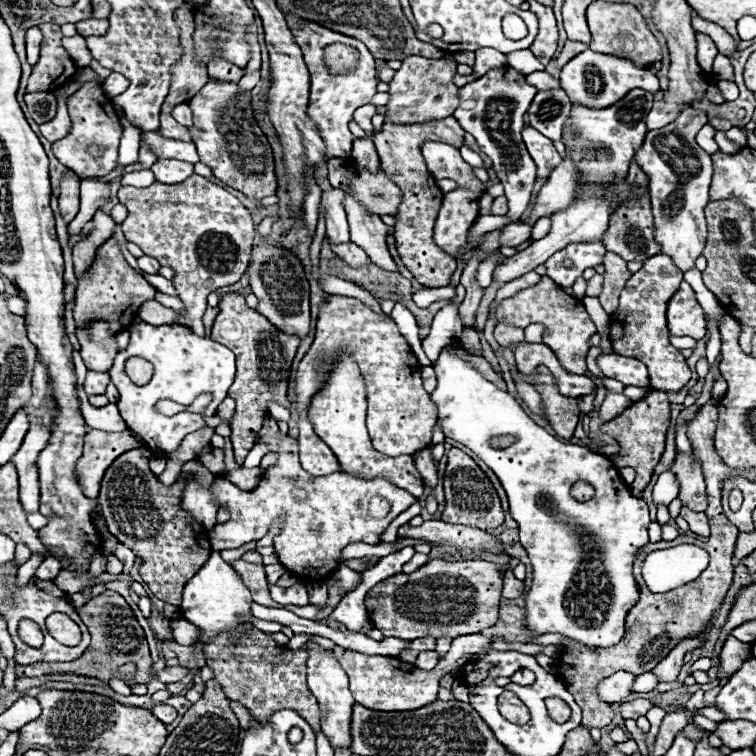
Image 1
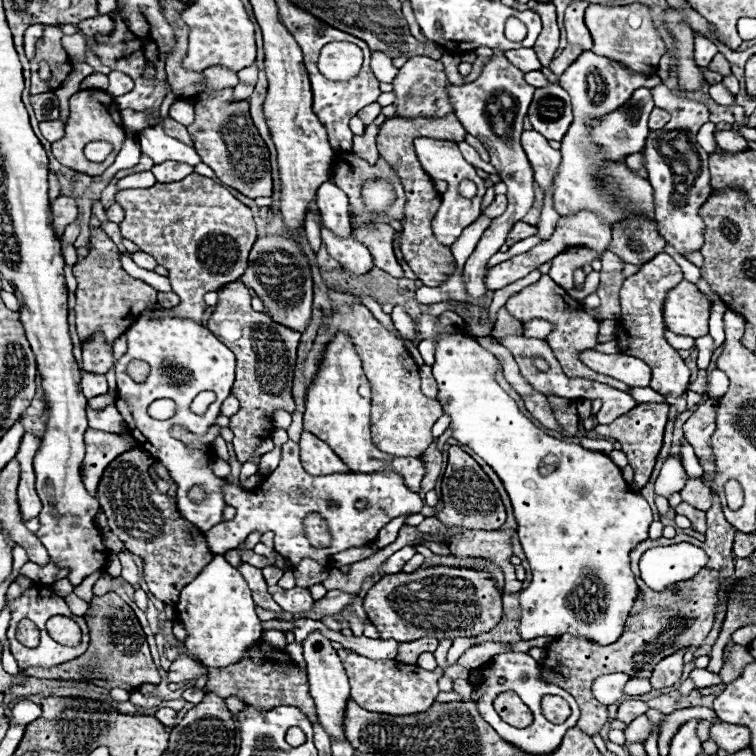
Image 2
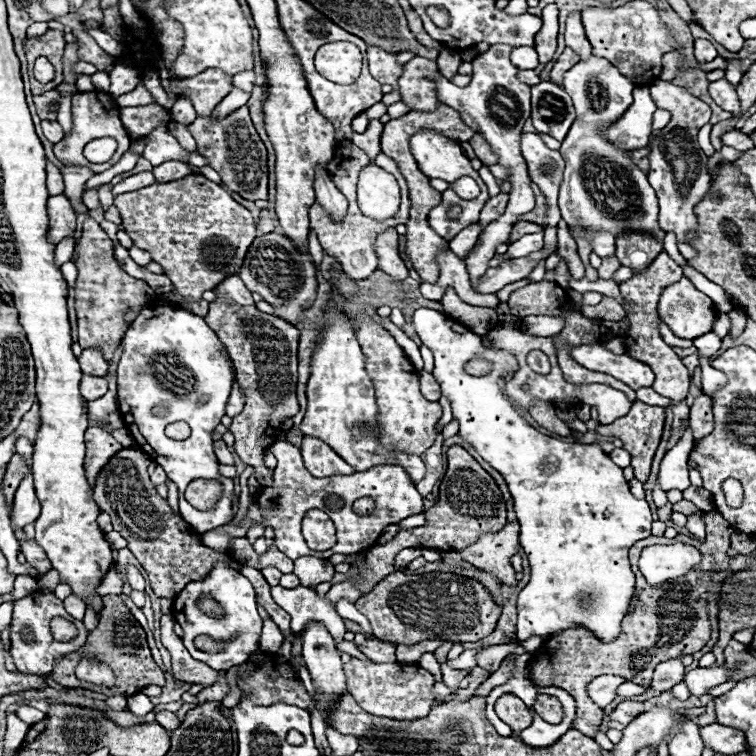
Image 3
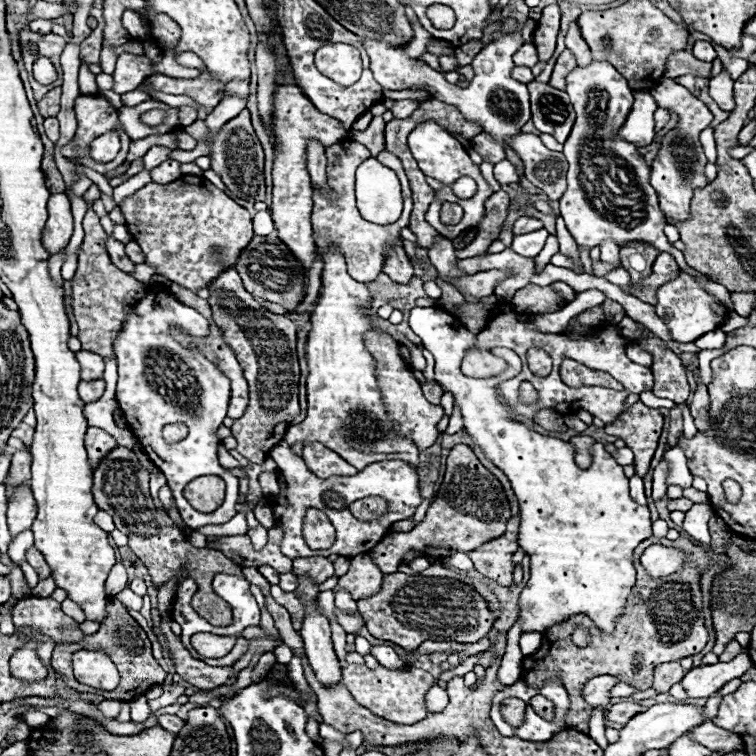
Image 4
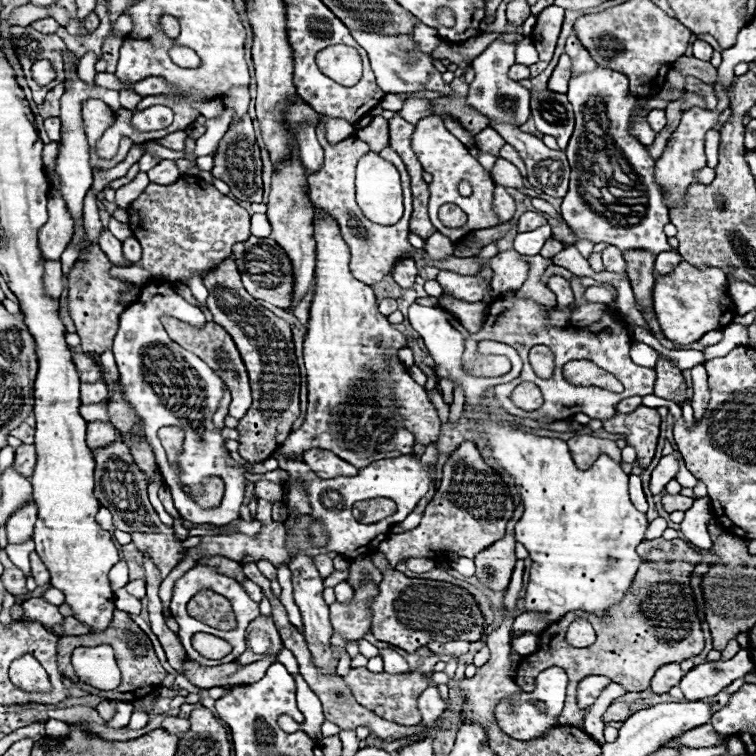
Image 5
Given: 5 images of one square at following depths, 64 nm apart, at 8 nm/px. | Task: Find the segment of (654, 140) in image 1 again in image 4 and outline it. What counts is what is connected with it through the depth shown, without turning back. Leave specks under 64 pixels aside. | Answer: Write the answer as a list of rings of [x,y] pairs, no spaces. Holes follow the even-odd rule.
[[[662,78],[660,84],[650,90],[650,94],[659,107],[675,111],[680,116],[676,128],[670,130],[662,138],[662,146],[658,150],[658,156],[652,162],[652,176],[650,176],[650,182],[656,188],[658,198],[660,198],[660,208],[664,212],[668,224],[674,224],[678,220],[688,218],[690,198],[692,198],[694,188],[704,188],[706,186],[704,166],[706,166],[708,160],[702,152],[702,146],[700,146],[698,138],[700,138],[700,132],[710,126],[714,116],[706,108],[704,102],[700,102],[696,96],[692,96],[686,88],[676,84],[672,79]]]

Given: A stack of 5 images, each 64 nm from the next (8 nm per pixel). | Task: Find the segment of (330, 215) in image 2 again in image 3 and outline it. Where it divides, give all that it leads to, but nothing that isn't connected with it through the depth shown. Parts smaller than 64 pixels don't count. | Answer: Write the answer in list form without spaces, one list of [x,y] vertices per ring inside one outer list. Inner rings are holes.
[[[326,168],[316,170],[314,178],[314,190],[316,190],[316,200],[334,216],[334,220],[340,220],[346,214],[346,198],[342,192],[332,184]]]

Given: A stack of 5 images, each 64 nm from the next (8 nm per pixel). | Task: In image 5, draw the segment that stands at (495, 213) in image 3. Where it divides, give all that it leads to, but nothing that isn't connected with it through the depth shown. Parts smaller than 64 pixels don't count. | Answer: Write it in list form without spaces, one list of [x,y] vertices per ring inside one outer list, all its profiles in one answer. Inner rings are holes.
[[[496,184],[496,190],[494,190],[494,212],[498,214],[500,222],[508,222],[516,212],[514,198],[500,184]]]

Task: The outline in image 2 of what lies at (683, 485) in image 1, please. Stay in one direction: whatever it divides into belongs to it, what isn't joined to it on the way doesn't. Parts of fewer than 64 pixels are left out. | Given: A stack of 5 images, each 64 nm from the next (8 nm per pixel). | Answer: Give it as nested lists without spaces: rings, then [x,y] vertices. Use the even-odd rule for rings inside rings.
[[[688,478],[686,486],[684,486],[684,490],[680,494],[682,494],[682,500],[684,502],[688,502],[690,506],[694,506],[698,510],[704,510],[704,512],[712,504],[712,492],[710,492],[710,488],[704,486],[704,482],[700,478],[698,480]]]

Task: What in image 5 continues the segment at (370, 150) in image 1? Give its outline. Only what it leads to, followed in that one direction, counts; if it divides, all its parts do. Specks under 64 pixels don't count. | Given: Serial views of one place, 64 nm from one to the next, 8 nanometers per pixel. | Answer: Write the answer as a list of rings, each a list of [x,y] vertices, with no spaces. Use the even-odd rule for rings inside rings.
[[[376,116],[366,128],[358,130],[356,136],[360,140],[366,140],[370,144],[370,150],[380,152],[390,144],[390,134],[388,134],[388,120],[382,116]]]

